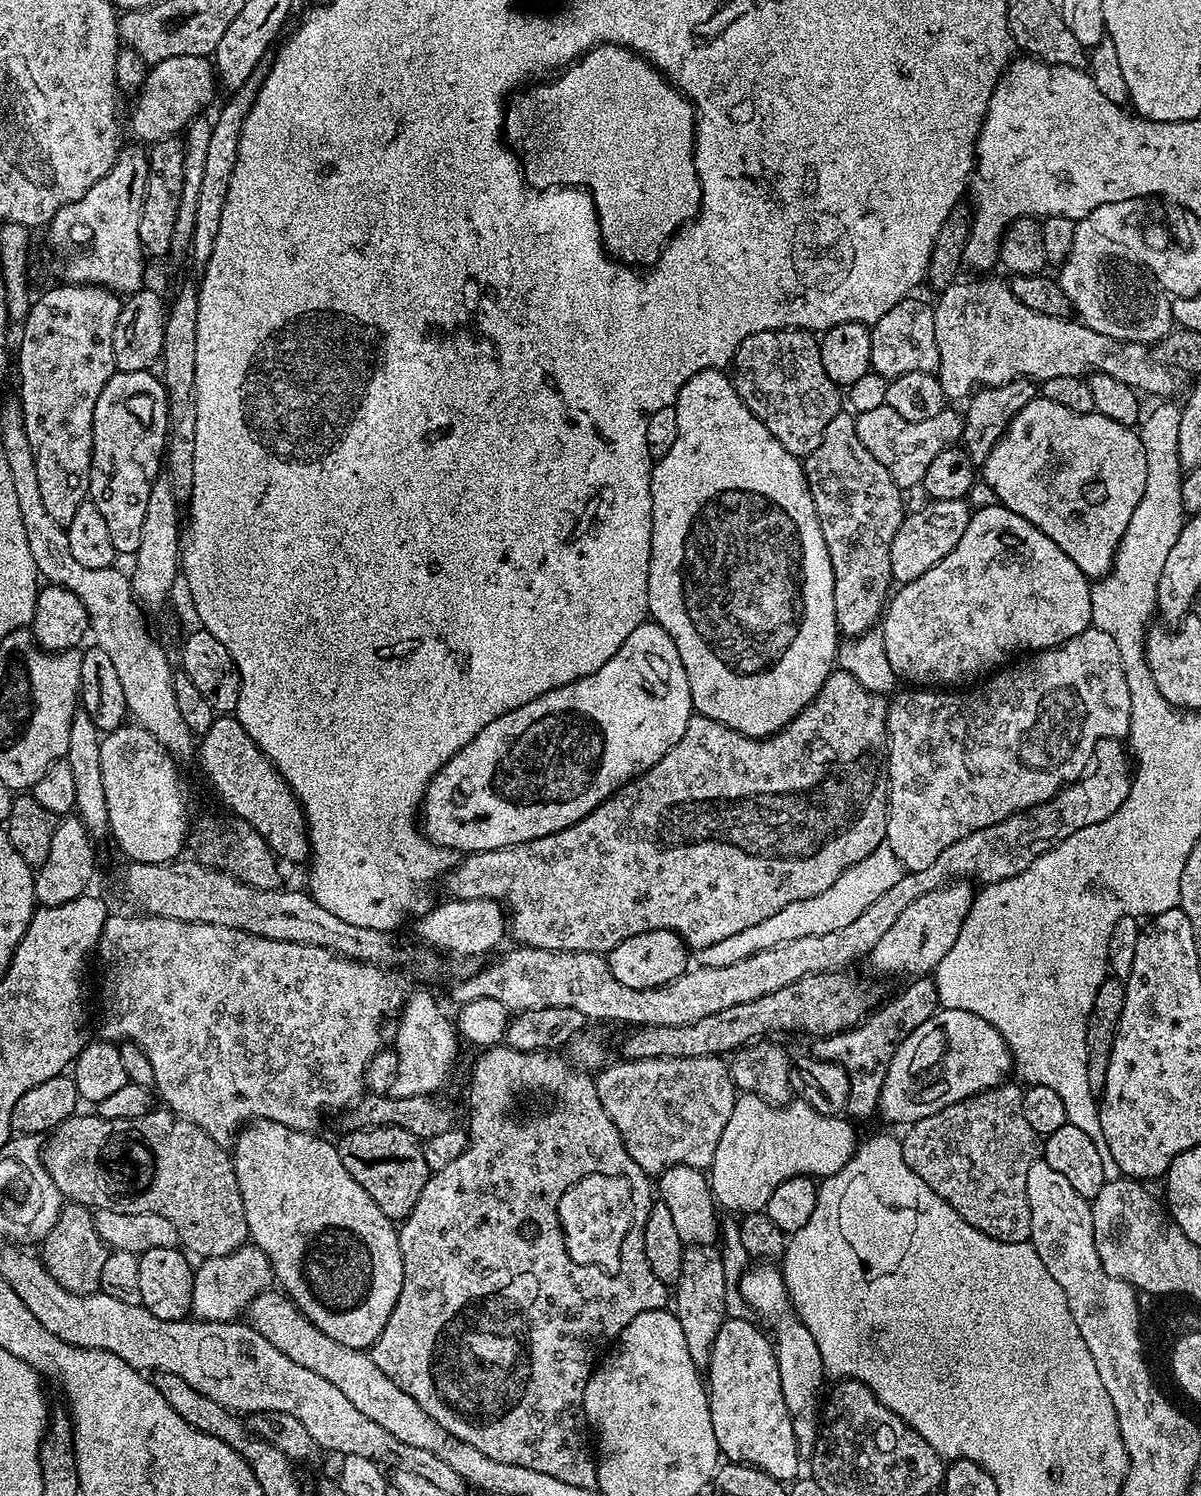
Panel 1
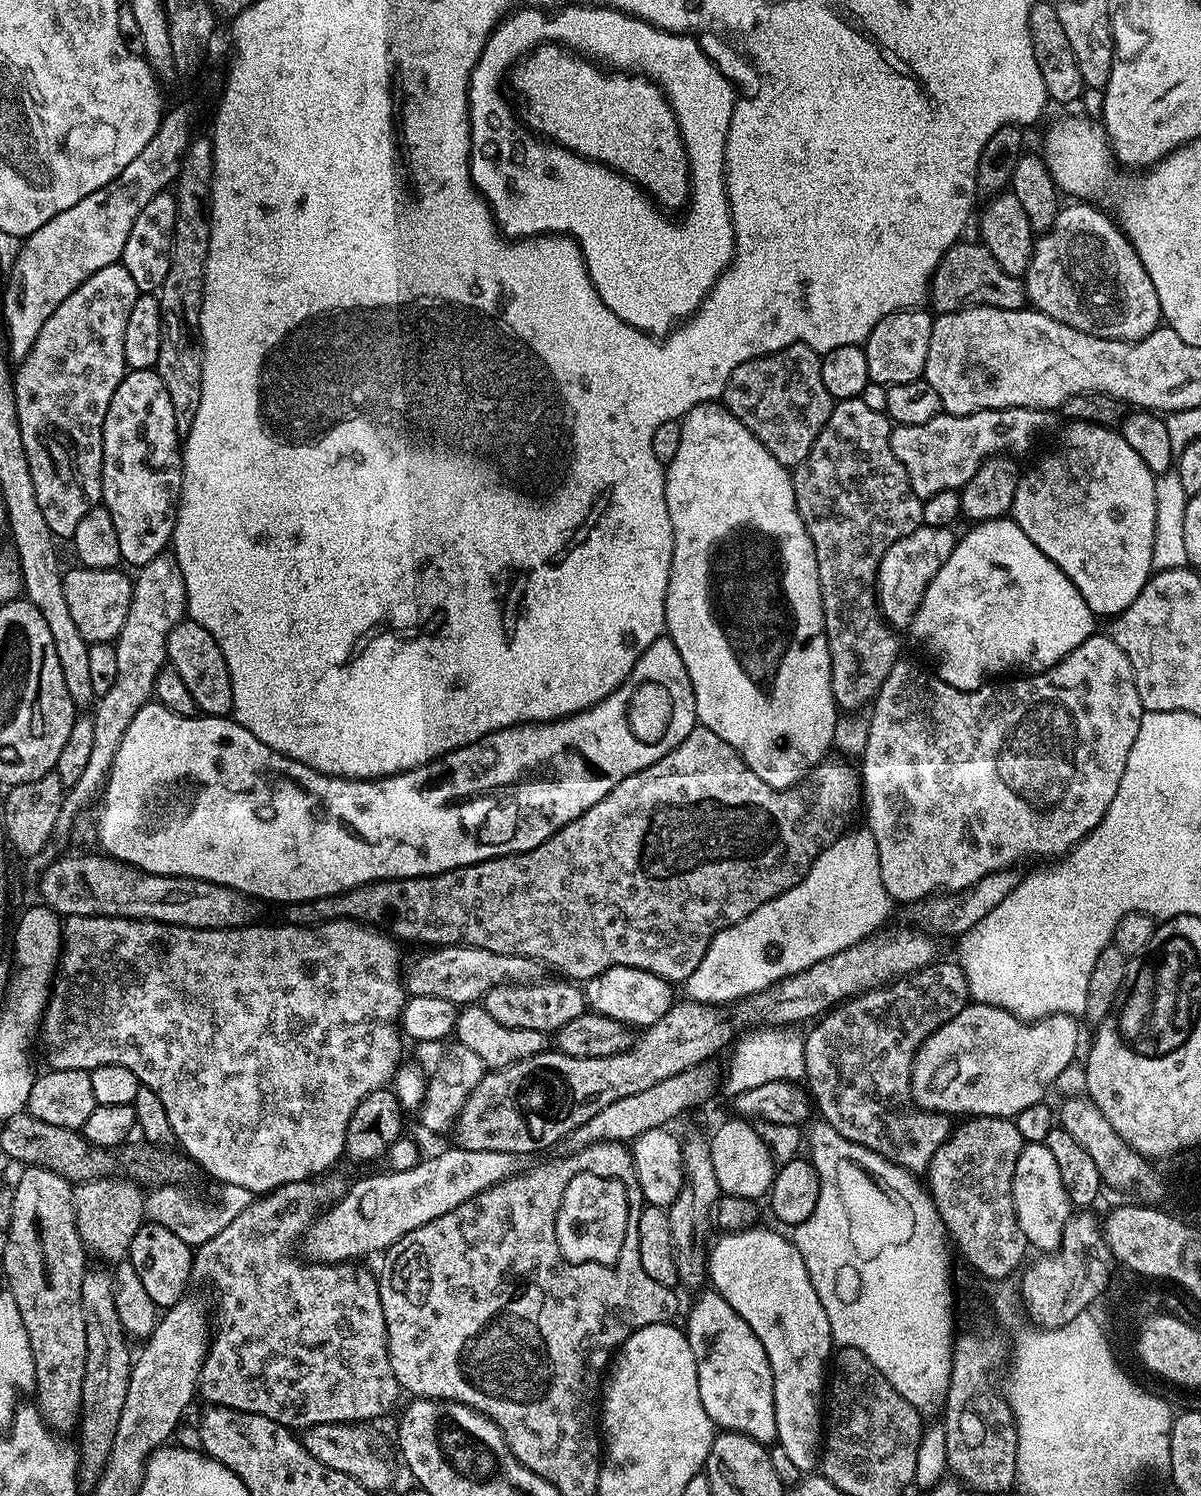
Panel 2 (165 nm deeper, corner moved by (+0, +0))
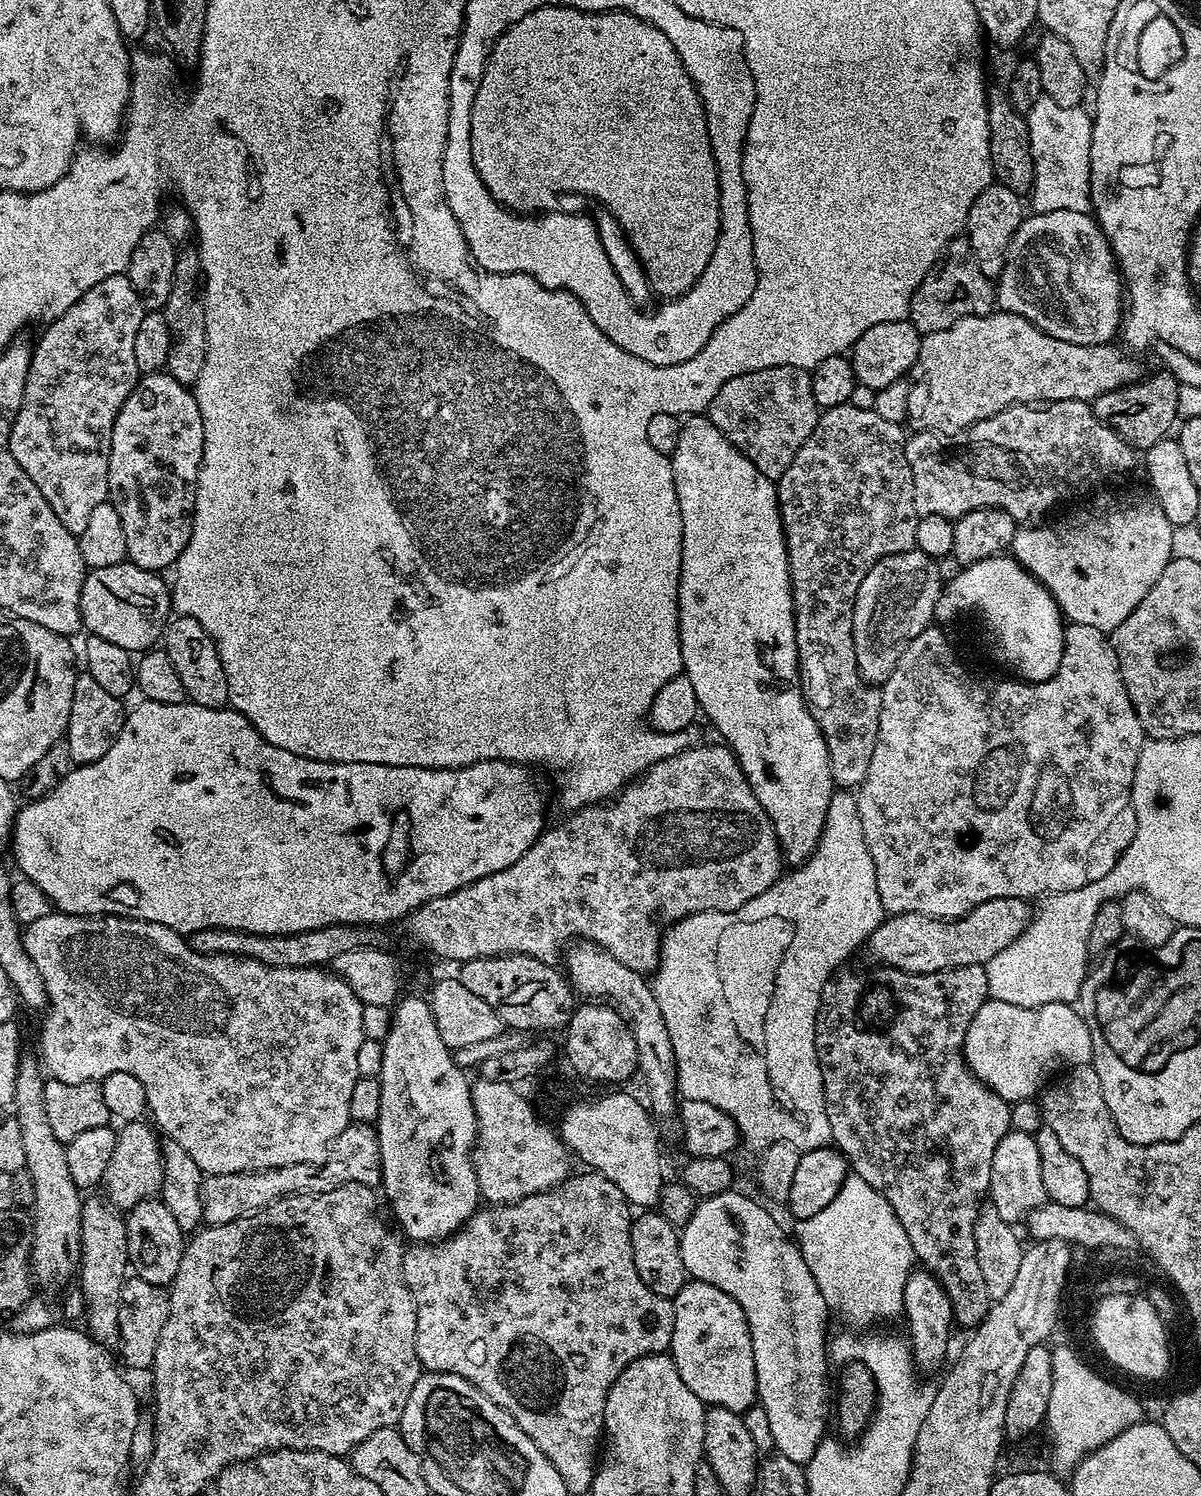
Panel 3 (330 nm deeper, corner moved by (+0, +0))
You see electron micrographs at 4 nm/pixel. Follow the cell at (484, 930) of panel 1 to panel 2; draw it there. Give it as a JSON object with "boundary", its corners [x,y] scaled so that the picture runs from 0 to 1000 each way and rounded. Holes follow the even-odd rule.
{"boundary":[[[57,612],[52,616],[53,633],[50,634],[50,644],[47,654],[43,658],[39,671],[37,673],[35,682],[35,695],[37,693],[37,706],[40,708],[39,713],[48,715],[72,715],[76,717],[82,713],[105,713],[105,715],[110,716],[116,721],[119,727],[128,729],[132,734],[135,734],[135,739],[138,739],[138,747],[142,747],[142,753],[147,759],[147,765],[152,768],[152,772],[160,776],[161,779],[171,781],[175,785],[183,791],[194,791],[208,795],[211,798],[222,798],[235,794],[241,790],[249,789],[260,789],[267,785],[272,784],[280,778],[282,773],[287,772],[286,764],[288,763],[288,753],[291,753],[291,745],[305,734],[305,731],[311,731],[311,729],[322,727],[327,724],[331,714],[335,711],[333,707],[333,676],[336,674],[338,661],[335,654],[335,644],[333,647],[333,634],[327,626],[322,623],[317,623],[307,618],[301,618],[295,615],[271,615],[270,617],[262,619],[251,619],[239,616],[233,618],[216,618],[211,616],[204,618],[201,620],[152,620],[147,618],[133,618],[130,615],[109,615],[108,614],[98,613],[65,613]]]}

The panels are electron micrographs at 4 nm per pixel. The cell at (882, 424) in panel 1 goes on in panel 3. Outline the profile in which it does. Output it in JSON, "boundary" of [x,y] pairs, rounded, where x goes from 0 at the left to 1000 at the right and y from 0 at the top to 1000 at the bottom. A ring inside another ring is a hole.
{"boundary":[[[878,267],[872,271],[845,270],[843,273],[834,274],[824,279],[816,281],[813,283],[810,283],[808,286],[802,289],[801,293],[803,293],[803,295],[801,295],[794,302],[789,302],[789,301],[779,295],[782,293],[775,289],[763,287],[754,293],[753,303],[754,303],[754,309],[758,309],[758,317],[761,320],[761,338],[763,339],[764,346],[784,345],[784,346],[795,349],[799,348],[800,345],[808,344],[815,340],[832,340],[839,342],[848,349],[859,349],[866,346],[862,346],[862,345],[866,345],[868,342],[874,342],[882,334],[889,334],[892,332],[898,331],[898,329],[906,329],[912,324],[916,324],[918,321],[924,320],[925,318],[933,318],[935,316],[941,315],[945,310],[947,312],[948,310],[947,300],[940,298],[927,286],[918,283],[911,277],[908,269],[905,267]]]}

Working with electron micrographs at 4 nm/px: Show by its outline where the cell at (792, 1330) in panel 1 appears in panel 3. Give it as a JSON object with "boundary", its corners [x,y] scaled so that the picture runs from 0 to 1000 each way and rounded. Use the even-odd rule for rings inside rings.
{"boundary":[[[613,796],[600,797],[580,804],[578,811],[566,824],[570,850],[577,856],[598,860],[598,862],[608,865],[608,868],[618,873],[628,900],[631,939],[641,948],[644,969],[649,973],[658,975],[658,977],[672,980],[674,975],[678,975],[678,969],[681,969],[683,963],[687,962],[686,954],[691,952],[691,876],[664,830],[653,824],[652,820],[631,803]]]}

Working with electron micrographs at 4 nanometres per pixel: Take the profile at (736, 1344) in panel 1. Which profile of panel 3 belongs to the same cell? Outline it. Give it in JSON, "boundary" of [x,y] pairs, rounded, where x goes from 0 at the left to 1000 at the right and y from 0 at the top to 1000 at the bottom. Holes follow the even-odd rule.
{"boundary":[[[574,855],[568,862],[560,869],[561,876],[561,892],[558,906],[565,913],[565,918],[568,918],[568,924],[575,926],[576,931],[588,940],[604,941],[619,945],[624,941],[630,938],[629,916],[628,916],[628,900],[626,892],[621,884],[621,878],[618,878],[618,873],[608,868],[598,860],[591,860],[584,856]]]}

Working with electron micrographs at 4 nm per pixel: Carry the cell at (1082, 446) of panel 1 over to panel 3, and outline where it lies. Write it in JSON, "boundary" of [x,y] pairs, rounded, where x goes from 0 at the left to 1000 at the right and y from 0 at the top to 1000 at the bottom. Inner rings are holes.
{"boundary":[[[956,330],[913,334],[907,340],[899,340],[887,348],[865,350],[847,352],[841,371],[876,398],[887,415],[911,418],[911,421],[920,424],[925,424],[931,416],[938,416],[938,413],[941,413],[941,408],[958,397],[958,392],[964,389],[968,381],[971,381],[977,374],[974,360],[978,352],[962,333]]]}

